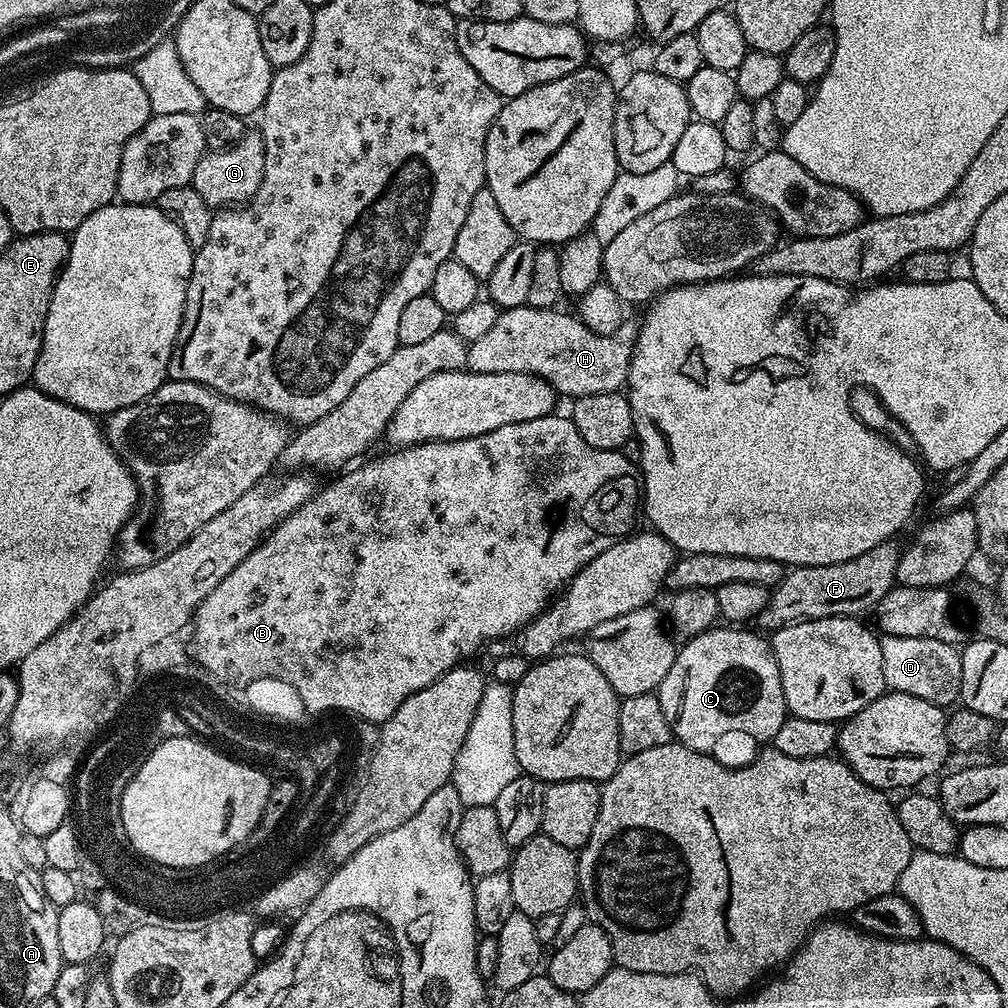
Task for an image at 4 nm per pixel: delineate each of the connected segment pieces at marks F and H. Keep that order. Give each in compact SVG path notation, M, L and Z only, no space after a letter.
M893 538L874 546L874 550L866 550L866 554L858 554L858 558L850 558L850 562L834 562L830 566L802 566L793 567L785 571L782 582L768 594L766 606L759 614L758 623L767 630L784 628L788 624L796 624L800 620L817 620L818 618L830 618L831 616L859 617L859 612L875 609L876 603L887 592L897 587L896 571L900 568L902 544L899 539Z
M505 308L498 322L484 337L468 344L467 371L478 374L498 374L499 372L521 372L531 376L540 376L548 381L561 397L575 398L586 394L610 394L619 392L627 385L628 371L632 361L632 352L636 348L637 321L625 319L623 324L609 336L594 334L575 315L567 316L551 308Z

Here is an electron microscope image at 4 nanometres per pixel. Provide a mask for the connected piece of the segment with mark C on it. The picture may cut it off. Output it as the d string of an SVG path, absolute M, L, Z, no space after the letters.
M717 626L687 641L684 648L677 651L674 666L670 666L670 674L662 678L658 689L662 714L666 714L666 722L670 722L673 737L690 750L704 752L729 768L748 764L761 746L775 741L782 722L789 715L771 643L765 637L763 640L744 631L748 630L740 626Z

